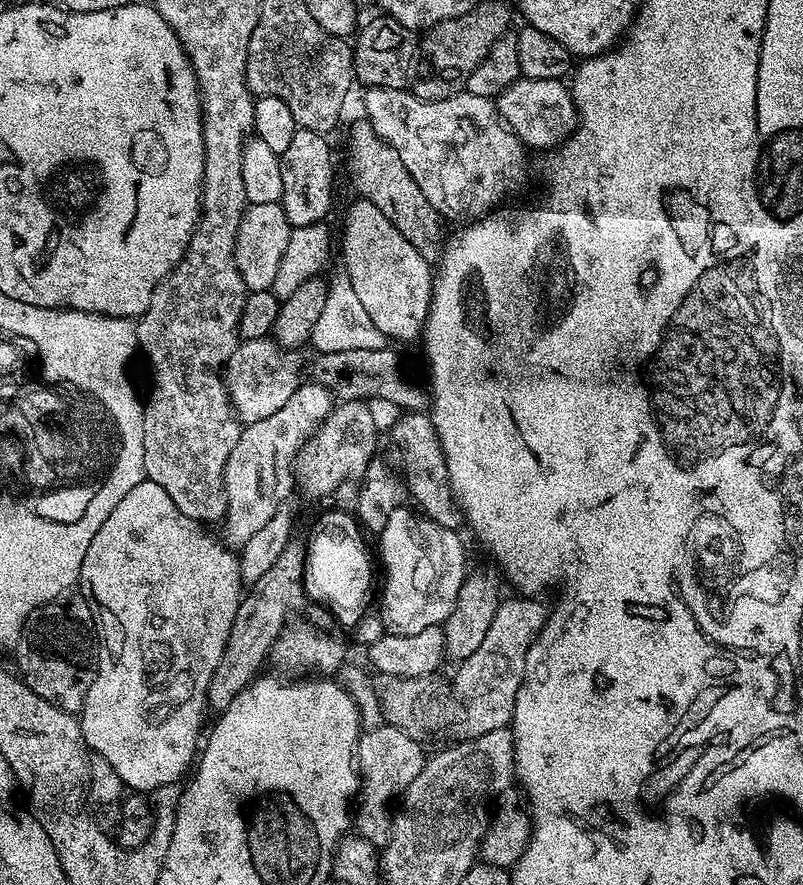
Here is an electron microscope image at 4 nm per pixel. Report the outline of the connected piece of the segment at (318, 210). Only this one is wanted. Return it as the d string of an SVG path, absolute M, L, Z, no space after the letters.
M297 128L289 148L281 154L282 198L280 205L293 228L321 223L332 208L332 148L318 132Z

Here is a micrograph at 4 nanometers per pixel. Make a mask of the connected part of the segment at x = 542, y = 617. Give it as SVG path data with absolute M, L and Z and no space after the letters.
M516 598L520 600L501 599L498 610L494 614L494 622L490 622L490 630L486 630L486 638L478 645L478 650L470 654L470 658L459 661L456 677L450 680L451 691L455 699L460 699L460 708L464 711L465 737L490 734L499 728L508 728L512 723L512 714L516 705L516 698L521 682L524 681L526 670L526 654L530 650L532 641L544 628L544 622L548 618L549 609L543 608L536 598Z

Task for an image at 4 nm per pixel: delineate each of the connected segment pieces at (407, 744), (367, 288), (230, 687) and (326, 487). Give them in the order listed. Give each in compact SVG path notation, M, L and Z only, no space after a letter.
M382 722L377 728L361 731L356 742L354 759L360 773L360 791L354 801L355 831L370 843L380 846L392 833L394 805L404 792L418 778L424 768L426 752L420 749L421 741L410 734Z
M353 199L352 209L348 212L348 221L344 224L344 241L338 248L344 251L343 275L350 278L354 294L366 306L374 326L382 330L389 341L421 339L424 323L432 301L433 269L406 238L369 200Z
M296 538L289 540L286 550L278 554L278 562L274 562L274 566L270 566L270 570L266 570L266 574L262 574L262 578L258 578L258 582L241 595L238 614L234 614L234 626L230 626L230 638L226 642L226 650L208 683L208 708L214 710L213 713L225 712L238 693L252 683L254 677L261 671L260 666L263 662L265 664L269 657L272 644L289 623L288 615L291 614L292 607L300 598L302 599L302 544L298 540Z
M365 401L337 403L294 457L294 480L299 491L301 488L308 496L328 496L347 480L363 481L366 470L374 463L376 439L378 433Z

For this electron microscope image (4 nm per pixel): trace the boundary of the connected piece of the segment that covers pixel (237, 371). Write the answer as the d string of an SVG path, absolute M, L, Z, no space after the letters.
M271 338L244 340L237 344L234 354L230 354L230 358L224 363L222 375L224 377L224 385L228 387L228 396L232 400L232 406L236 410L236 415L241 425L262 422L262 418L270 418L270 414L282 410L282 406L286 406L286 402L290 402L294 390L300 387L302 383L302 377L300 377L300 355L299 351L280 347Z

